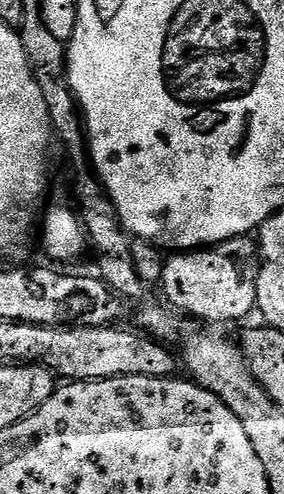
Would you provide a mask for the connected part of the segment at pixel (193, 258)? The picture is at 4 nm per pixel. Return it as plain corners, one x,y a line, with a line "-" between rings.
252,236
231,238
198,250
176,252
164,264
163,297
171,309
201,323
236,322
256,310
261,265
260,247

